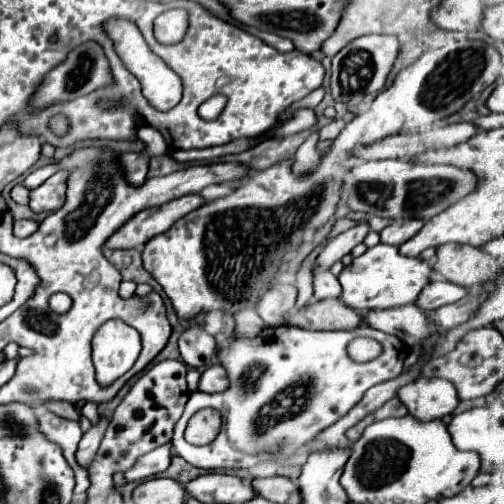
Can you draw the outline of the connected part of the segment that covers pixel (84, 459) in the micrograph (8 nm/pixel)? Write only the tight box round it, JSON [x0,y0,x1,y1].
[77,417,107,469]

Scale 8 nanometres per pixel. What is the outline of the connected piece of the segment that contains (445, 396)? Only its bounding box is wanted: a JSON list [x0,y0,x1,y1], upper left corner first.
[397,377,459,421]

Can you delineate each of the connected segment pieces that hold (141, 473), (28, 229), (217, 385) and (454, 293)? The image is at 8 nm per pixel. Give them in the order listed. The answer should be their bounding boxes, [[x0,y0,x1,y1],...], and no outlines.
[[125,443,171,483],[13,221,37,237],[199,363,229,393],[417,281,469,311]]

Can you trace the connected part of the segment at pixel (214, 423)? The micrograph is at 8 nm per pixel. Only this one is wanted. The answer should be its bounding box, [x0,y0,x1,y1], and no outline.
[185,409,221,445]

